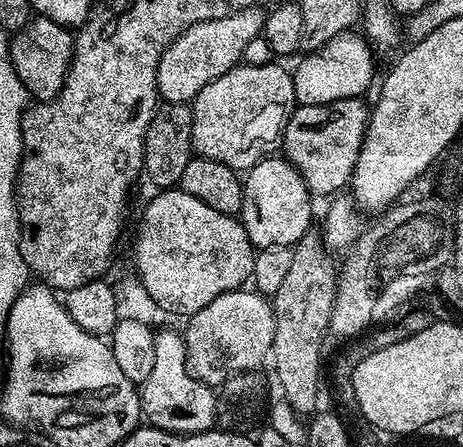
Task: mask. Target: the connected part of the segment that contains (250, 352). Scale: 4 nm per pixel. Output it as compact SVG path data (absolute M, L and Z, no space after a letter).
M255 290L222 294L214 298L210 306L202 306L202 310L187 317L185 324L188 325L182 328L182 335L190 374L213 390L223 386L229 376L251 373L263 360L265 363L272 350L276 329L271 299Z

